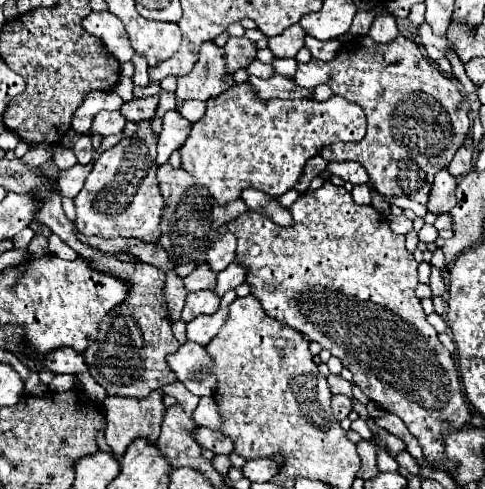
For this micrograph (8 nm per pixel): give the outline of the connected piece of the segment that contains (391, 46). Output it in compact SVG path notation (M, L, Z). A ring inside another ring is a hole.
M397 35L391 43L376 43L369 36L353 37L347 41L335 59L331 61L319 61L311 59L309 63L299 63L297 73L293 81L301 87L317 87L321 83L329 85L335 95L341 95L349 99L351 103L357 103L365 115L367 115L367 135L359 143L335 143L321 151L321 157L325 161L357 161L361 163L369 177L371 185L377 187L377 193L383 197L409 197L421 205L429 201L429 191L433 177L445 169L455 151L463 145L467 131L469 131L469 111L465 105L465 99L457 87L457 83L449 77L445 77L427 57L423 57L421 49L405 39L403 35Z

